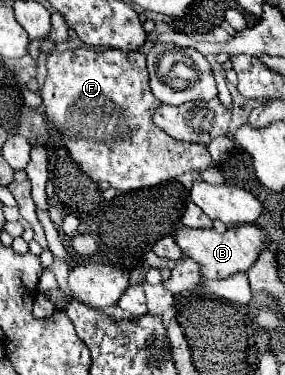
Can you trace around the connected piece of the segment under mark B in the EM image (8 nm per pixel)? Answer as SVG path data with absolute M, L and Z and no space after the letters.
M237 225L227 229L225 233L217 233L215 229L185 229L179 227L175 233L175 241L181 247L183 255L191 257L201 265L201 275L205 279L225 279L235 273L247 271L259 257L263 245L269 243L263 229L257 225Z

